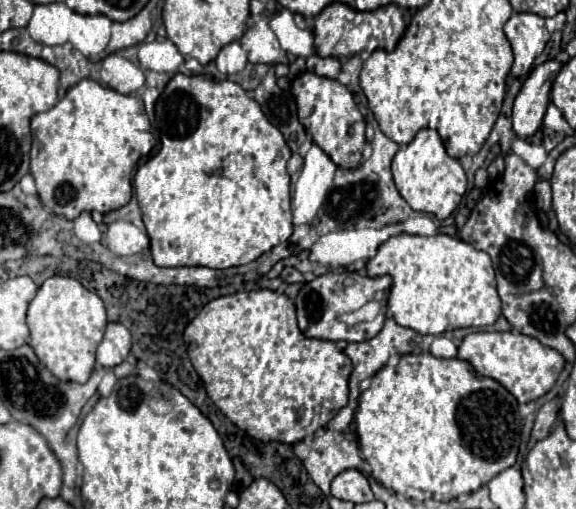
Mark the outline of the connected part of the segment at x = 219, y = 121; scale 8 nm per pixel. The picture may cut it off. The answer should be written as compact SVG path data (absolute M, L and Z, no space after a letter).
M177 72L169 84L165 86L159 102L155 104L155 118L157 118L157 128L159 128L159 140L161 140L161 150L147 160L133 178L137 200L143 212L143 222L151 240L151 254L157 266L207 266L207 268L231 268L231 266L241 266L249 264L261 254L269 252L273 246L279 242L285 242L291 232L291 196L289 196L289 174L287 174L287 160L291 158L291 150L283 138L283 134L267 120L267 116L261 112L261 106L247 96L247 92L229 80L213 80L209 74L181 74Z

